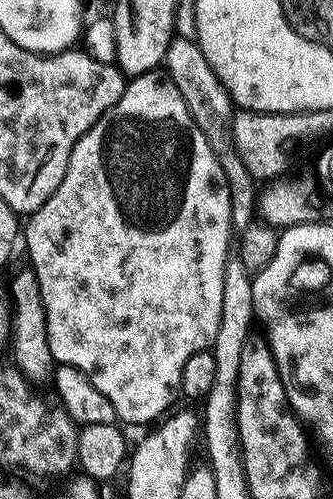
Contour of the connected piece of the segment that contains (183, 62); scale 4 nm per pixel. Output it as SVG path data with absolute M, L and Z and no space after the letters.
M172 41L165 59L165 73L173 80L173 84L177 84L177 92L181 92L197 128L201 128L205 140L209 140L213 152L219 157L219 163L225 172L225 180L229 184L231 225L236 231L241 232L257 214L257 179L251 175L249 168L245 168L241 156L235 150L235 141L231 138L233 103L229 92L221 84L213 68L209 68L209 60L205 60L205 52L201 52L198 41Z

